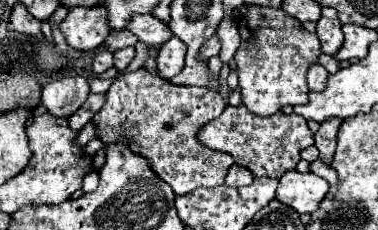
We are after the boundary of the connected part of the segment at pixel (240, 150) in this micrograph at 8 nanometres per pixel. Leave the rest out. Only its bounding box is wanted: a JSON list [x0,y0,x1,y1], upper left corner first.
[199,107,315,177]

